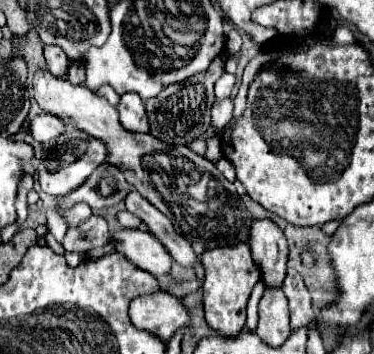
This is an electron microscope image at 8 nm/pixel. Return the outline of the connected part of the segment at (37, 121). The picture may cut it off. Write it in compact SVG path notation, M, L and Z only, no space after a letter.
M40 114L34 120L30 120L28 134L34 142L44 144L44 142L50 142L50 140L58 138L64 132L64 128L66 128L66 124L60 118L50 116L50 114Z

